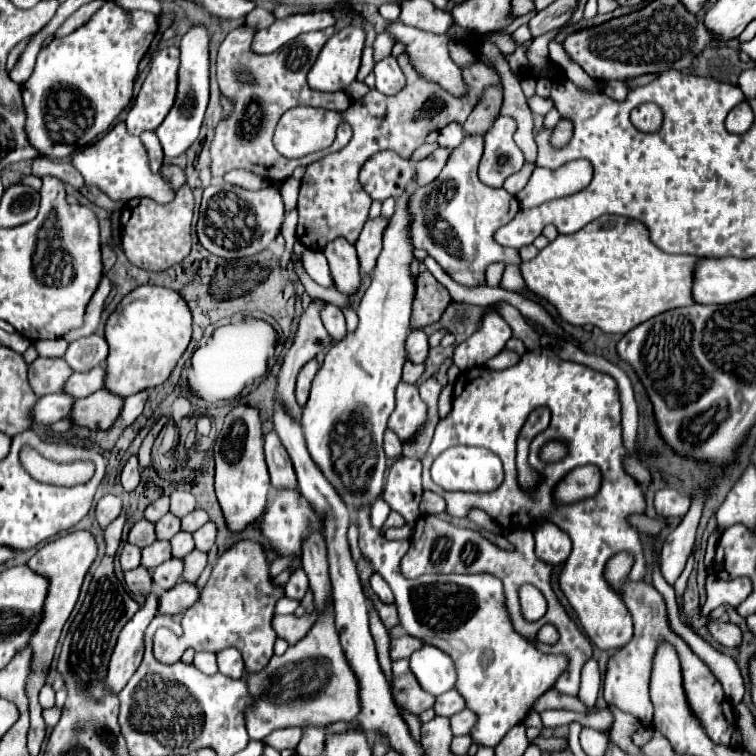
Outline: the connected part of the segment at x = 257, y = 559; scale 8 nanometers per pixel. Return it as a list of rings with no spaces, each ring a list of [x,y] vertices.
[[[239,540],[233,544],[213,566],[213,572],[201,592],[201,598],[191,606],[183,620],[183,636],[171,636],[167,629],[161,628],[155,638],[155,658],[161,662],[175,662],[187,648],[195,652],[219,652],[223,648],[237,648],[245,660],[249,672],[263,668],[273,656],[273,644],[277,634],[271,626],[277,600],[285,598],[285,588],[275,584],[269,574],[269,558],[265,546],[255,540]]]

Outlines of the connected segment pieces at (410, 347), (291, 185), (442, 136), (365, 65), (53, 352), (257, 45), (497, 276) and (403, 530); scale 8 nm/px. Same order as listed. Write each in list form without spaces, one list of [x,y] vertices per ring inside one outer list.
[[[419,330],[419,332],[409,332],[407,336],[407,358],[415,362],[425,362],[429,356],[429,336]]]
[[[288,178],[280,189],[280,194],[284,202],[285,212],[291,211],[297,205],[298,194],[301,181],[295,178]]]
[[[447,124],[445,128],[441,128],[437,138],[439,146],[443,148],[455,148],[461,144],[461,140],[463,140],[463,128],[459,124]]]
[[[365,48],[363,50],[363,60],[361,60],[361,68],[359,68],[359,74],[357,74],[357,80],[365,80],[365,76],[373,70],[375,62],[373,62],[373,50],[371,48]]]
[[[63,338],[37,340],[33,344],[41,357],[63,357],[68,347]]]
[[[293,14],[281,20],[275,20],[269,28],[259,30],[253,40],[253,50],[259,54],[271,54],[281,48],[285,42],[297,38],[299,34],[311,30],[325,30],[333,26],[335,20],[331,14]]]
[[[489,264],[489,266],[487,266],[487,272],[485,272],[487,284],[489,284],[489,286],[497,286],[499,280],[501,280],[503,270],[505,270],[505,264]]]
[[[405,525],[400,528],[389,528],[385,533],[387,540],[401,540],[409,539],[412,534],[412,529],[409,525]]]

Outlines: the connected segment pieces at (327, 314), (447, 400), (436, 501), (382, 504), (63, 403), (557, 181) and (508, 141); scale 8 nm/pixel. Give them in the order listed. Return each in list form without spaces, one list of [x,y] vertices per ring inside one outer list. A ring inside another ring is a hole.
[[[327,304],[323,310],[321,310],[321,320],[329,332],[329,336],[339,342],[345,334],[347,334],[347,328],[345,328],[345,318],[343,314],[339,312],[339,308],[335,304]]]
[[[451,386],[441,390],[441,396],[439,396],[439,416],[445,418],[449,410],[451,410]]]
[[[429,490],[423,492],[421,514],[441,514],[441,512],[445,512],[445,508],[447,508],[447,502],[439,494],[429,492]]]
[[[379,498],[379,500],[373,504],[373,512],[371,512],[371,524],[373,524],[373,526],[377,526],[377,528],[381,528],[381,526],[385,524],[385,520],[387,520],[389,512],[391,512],[389,504],[387,504],[383,498]]]
[[[67,392],[43,396],[35,404],[33,420],[37,424],[53,424],[53,422],[57,422],[61,418],[67,418],[73,412],[73,402],[75,402],[75,398],[69,396]]]
[[[587,160],[569,162],[557,170],[535,168],[527,186],[517,194],[520,207],[531,208],[561,196],[571,196],[583,190],[593,176],[593,168]]]
[[[497,118],[493,128],[485,136],[485,152],[481,158],[481,182],[493,188],[501,188],[505,178],[521,170],[523,152],[515,144],[513,134],[517,124],[513,118]]]

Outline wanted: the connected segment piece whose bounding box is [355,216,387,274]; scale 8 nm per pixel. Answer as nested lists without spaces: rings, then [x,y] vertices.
[[[381,216],[365,222],[363,232],[361,232],[359,240],[355,242],[359,264],[361,264],[361,274],[371,274],[375,260],[381,252],[381,236],[383,236],[385,226],[387,226],[387,220],[383,220]]]

